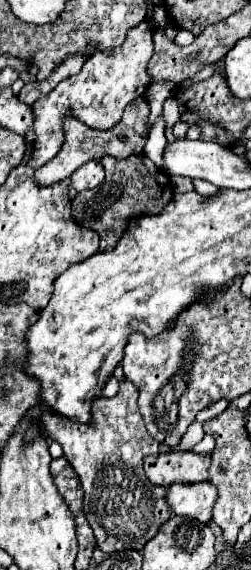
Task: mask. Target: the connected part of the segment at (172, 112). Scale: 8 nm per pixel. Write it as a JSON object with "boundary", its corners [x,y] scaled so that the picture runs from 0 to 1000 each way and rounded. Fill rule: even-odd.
{"boundary":[[[669,172],[653,179],[653,211],[661,211],[661,221],[693,221],[709,211],[717,211],[717,189],[701,186],[701,172]]]}

